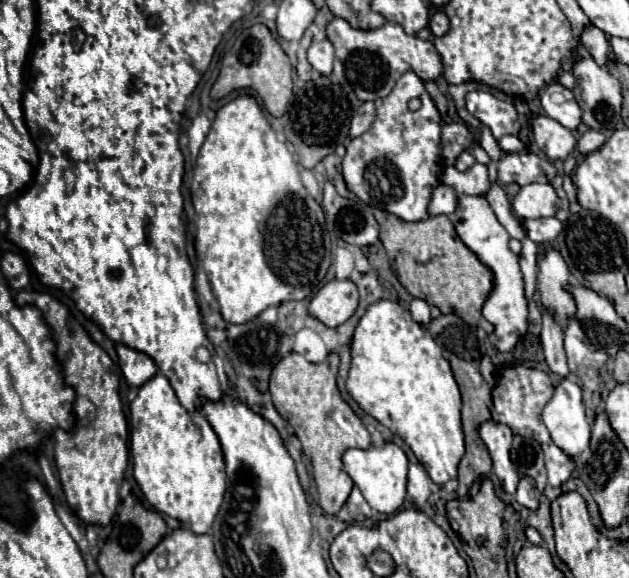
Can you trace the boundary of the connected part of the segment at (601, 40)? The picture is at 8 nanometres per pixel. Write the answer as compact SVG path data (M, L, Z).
M587 25L579 37L581 45L591 53L591 57L595 59L597 65L605 65L607 63L607 53L609 53L609 41L607 41L607 35L593 27L593 25Z

